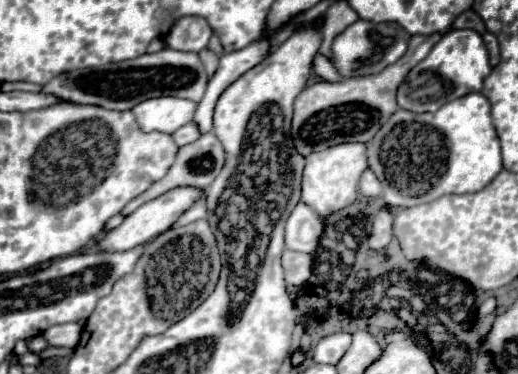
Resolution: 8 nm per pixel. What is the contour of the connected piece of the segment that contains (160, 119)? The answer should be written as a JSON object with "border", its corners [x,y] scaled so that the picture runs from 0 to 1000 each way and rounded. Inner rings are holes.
{"border":[[[322,257],[264,278],[257,289],[257,305],[276,353],[334,358],[338,348],[373,321],[376,289],[353,289],[353,267]]]}

